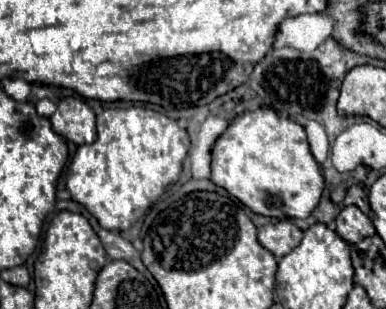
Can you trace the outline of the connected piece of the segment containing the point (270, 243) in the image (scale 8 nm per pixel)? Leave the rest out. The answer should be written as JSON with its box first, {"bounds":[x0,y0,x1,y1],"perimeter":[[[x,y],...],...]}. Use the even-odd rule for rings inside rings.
{"bounds":[259,220,303,258],"perimeter":[[[279,220],[275,224],[267,224],[259,228],[259,242],[267,248],[275,258],[283,258],[289,254],[303,238],[303,232],[291,220]]]}

